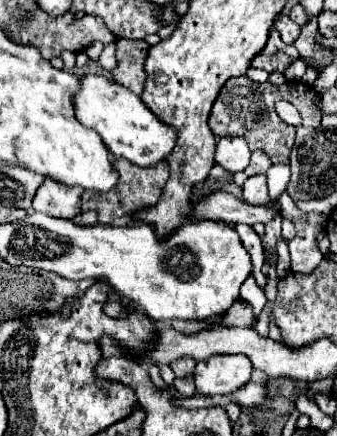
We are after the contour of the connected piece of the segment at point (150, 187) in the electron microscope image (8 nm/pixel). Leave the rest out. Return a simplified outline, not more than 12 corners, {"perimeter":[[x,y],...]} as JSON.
{"perimeter":[[115,158],[119,182],[105,194],[87,190],[81,210],[101,224],[159,200],[167,162],[135,166]]}

